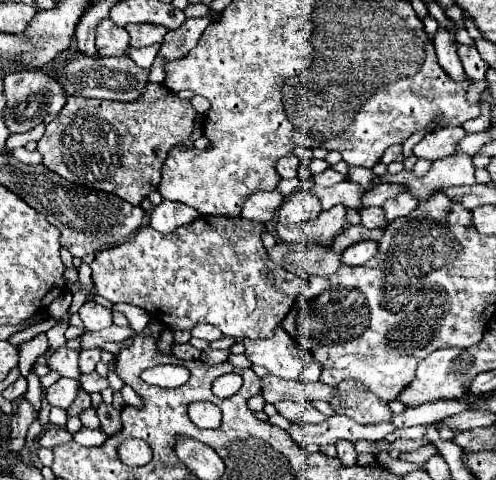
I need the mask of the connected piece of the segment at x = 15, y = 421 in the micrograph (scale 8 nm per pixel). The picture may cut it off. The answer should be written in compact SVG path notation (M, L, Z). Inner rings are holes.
M22 397L18 401L18 409L12 415L12 423L10 423L10 427L12 427L12 445L10 445L10 449L12 451L20 451L22 449L26 431L28 431L30 423L36 421L36 417L38 417L36 409L30 405L30 401L26 397Z

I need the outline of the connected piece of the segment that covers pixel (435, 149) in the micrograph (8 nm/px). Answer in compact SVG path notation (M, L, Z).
M438 127L428 133L413 149L414 155L419 159L436 161L456 153L456 143L466 135L462 127Z

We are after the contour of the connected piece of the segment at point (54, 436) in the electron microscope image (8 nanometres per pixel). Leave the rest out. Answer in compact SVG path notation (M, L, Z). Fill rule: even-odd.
M50 427L48 431L44 431L38 439L40 447L56 447L56 445L62 445L62 443L70 443L72 441L72 435L64 429L64 427Z

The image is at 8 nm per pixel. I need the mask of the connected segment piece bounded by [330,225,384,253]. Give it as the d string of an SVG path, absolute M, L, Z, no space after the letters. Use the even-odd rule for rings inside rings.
M350 225L350 227L346 227L346 229L334 239L334 243L332 243L330 249L332 249L334 253L342 253L346 247L350 247L350 245L362 241L362 239L380 241L382 233L384 233L384 229L378 231L378 229L366 229L364 225Z

